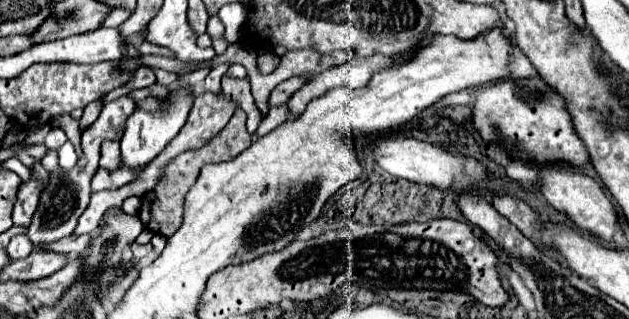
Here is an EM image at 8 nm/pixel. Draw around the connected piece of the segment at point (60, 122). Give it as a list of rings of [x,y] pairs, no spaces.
[[[58,115],[56,119],[52,119],[50,127],[60,127],[66,133],[66,137],[74,143],[76,151],[80,153],[80,123],[76,119],[72,119],[70,115]]]

